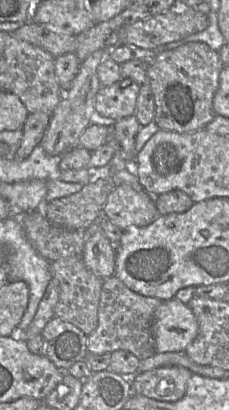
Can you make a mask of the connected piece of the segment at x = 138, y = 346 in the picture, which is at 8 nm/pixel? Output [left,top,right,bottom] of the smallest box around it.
[87,275,162,360]

